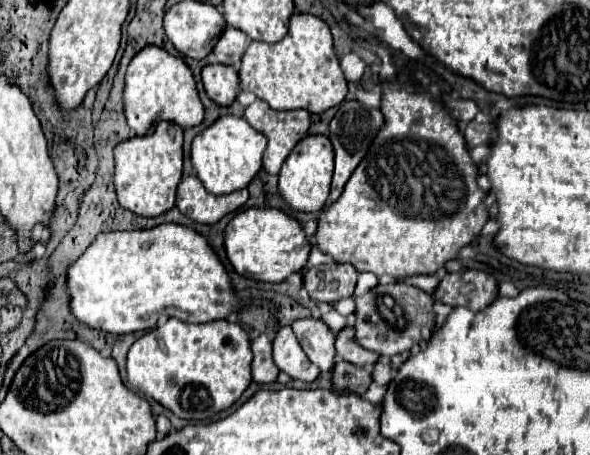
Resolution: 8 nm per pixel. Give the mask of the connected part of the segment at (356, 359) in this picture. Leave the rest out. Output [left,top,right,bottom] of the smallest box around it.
[336,327,378,367]

